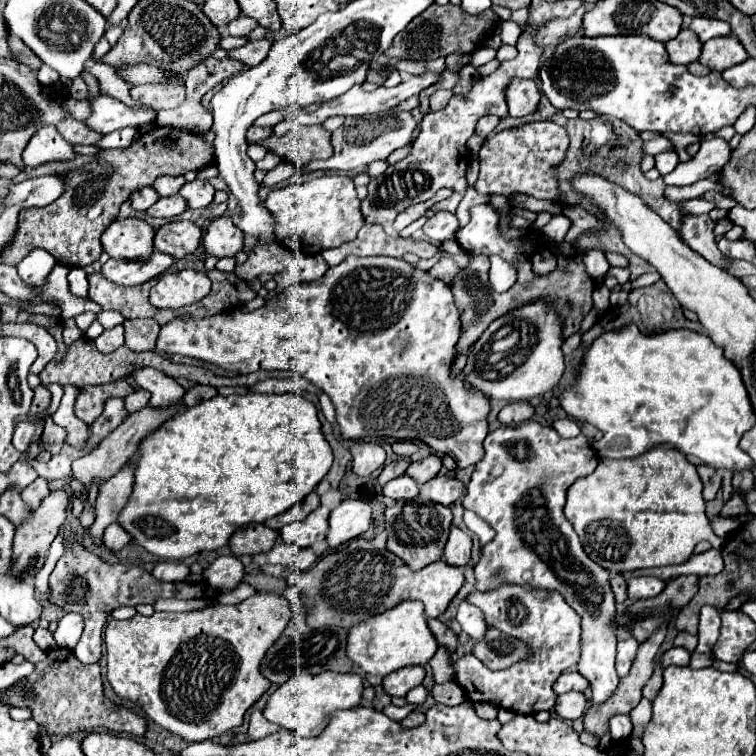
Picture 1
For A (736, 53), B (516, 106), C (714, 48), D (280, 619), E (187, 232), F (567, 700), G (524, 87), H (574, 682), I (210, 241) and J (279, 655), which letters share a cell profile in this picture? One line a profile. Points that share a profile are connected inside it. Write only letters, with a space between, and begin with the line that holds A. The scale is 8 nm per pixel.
A C
B G
D
E
F
H
I
J

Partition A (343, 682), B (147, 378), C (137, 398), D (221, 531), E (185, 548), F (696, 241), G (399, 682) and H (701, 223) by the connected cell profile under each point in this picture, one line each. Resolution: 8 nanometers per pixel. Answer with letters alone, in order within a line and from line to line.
A
B
C
D E
F H
G

